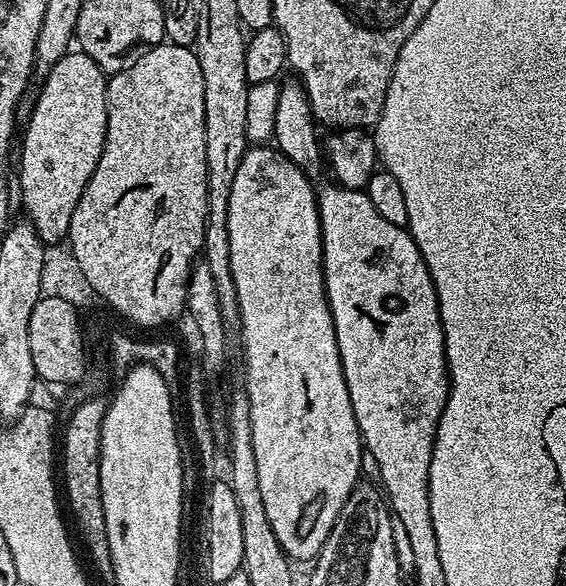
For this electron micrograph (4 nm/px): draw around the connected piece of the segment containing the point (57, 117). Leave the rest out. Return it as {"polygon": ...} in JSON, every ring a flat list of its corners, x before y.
{"polygon":[[70,51,63,55,63,59,59,59,59,63,55,63,55,67,51,67,49,73,44,74,42,81,45,82,41,85,41,94,38,95,37,102,33,105,33,114,30,115,29,122,25,125,25,138,21,141,21,201,25,204,26,214,24,213,24,216,29,224,35,227,39,239,44,241,46,246,50,246,64,242,68,238,71,215,75,215,75,207,79,203,79,199,99,163,99,155,105,146,105,132,107,131,107,95,105,94,105,87,107,75,97,66,95,59,91,59,86,53]]}

